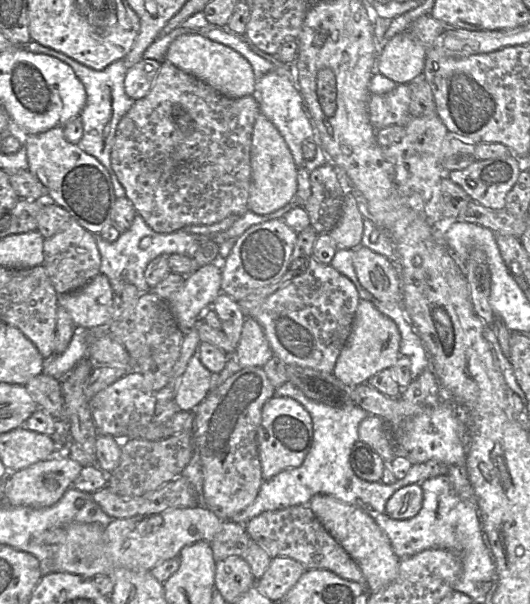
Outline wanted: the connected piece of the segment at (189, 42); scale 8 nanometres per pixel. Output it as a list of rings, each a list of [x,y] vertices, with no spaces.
[[[198,33],[182,34],[168,47],[166,61],[204,81],[219,93],[240,98],[255,93],[256,76],[250,62],[234,49]]]

